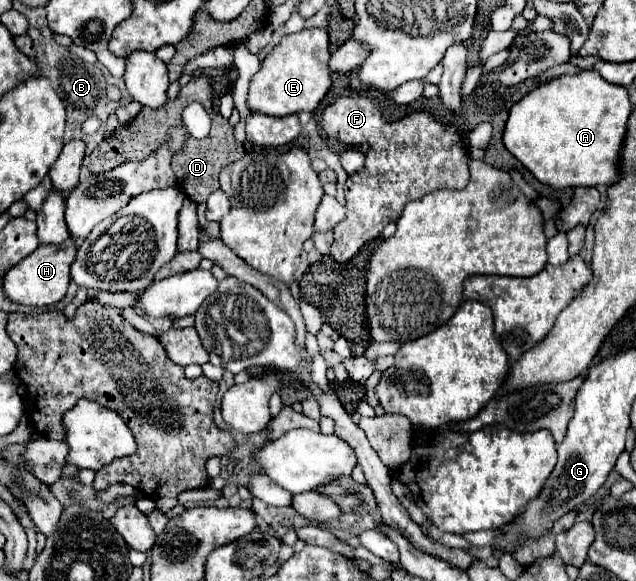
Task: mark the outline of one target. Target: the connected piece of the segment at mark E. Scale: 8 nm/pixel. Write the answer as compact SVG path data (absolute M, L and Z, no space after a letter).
M312 28L284 36L282 42L264 58L258 74L250 82L248 92L250 112L268 116L314 112L330 88L328 58L330 58L328 32L324 28Z

